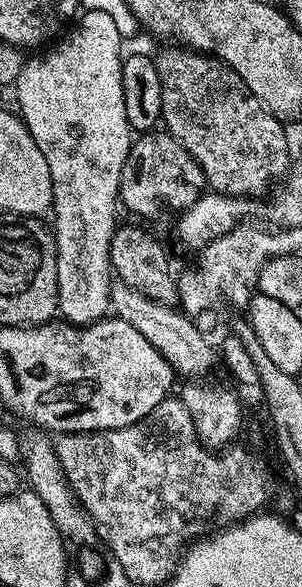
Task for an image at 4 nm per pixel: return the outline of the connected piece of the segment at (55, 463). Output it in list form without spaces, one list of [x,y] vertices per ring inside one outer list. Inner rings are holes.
[[[29,428],[29,431],[19,438],[19,458],[25,461],[23,474],[29,477],[28,485],[43,500],[43,504],[51,512],[51,518],[55,520],[55,528],[59,528],[62,538],[70,547],[73,546],[93,546],[98,545],[97,530],[93,527],[93,522],[89,519],[89,513],[82,508],[78,502],[73,489],[69,487],[69,482],[65,479],[63,468],[59,464],[57,447],[54,439],[46,431],[40,428]]]

